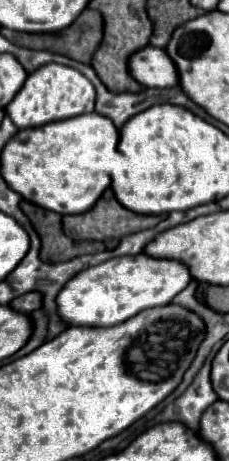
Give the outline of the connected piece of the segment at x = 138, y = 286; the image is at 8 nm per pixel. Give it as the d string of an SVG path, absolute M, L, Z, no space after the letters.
M147 254L111 258L99 266L81 270L63 286L55 300L57 316L67 326L109 328L133 318L141 310L167 306L189 282L191 276L185 264L177 260L157 260Z

